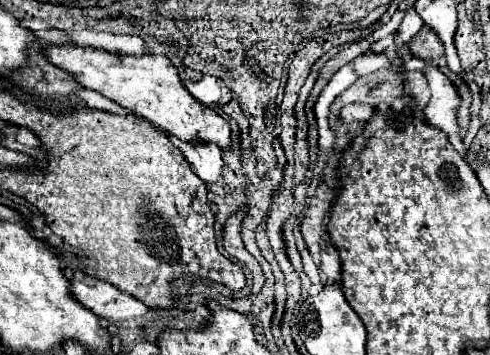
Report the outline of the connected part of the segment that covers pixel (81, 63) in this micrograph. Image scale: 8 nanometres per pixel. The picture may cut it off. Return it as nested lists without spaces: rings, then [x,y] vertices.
[[[48,45],[42,49],[48,61],[70,73],[78,85],[98,91],[114,103],[130,109],[134,115],[144,117],[154,127],[172,133],[182,141],[214,143],[220,149],[230,147],[230,125],[216,111],[196,101],[180,83],[176,67],[164,55],[114,55],[110,51],[82,47],[82,45]]]

